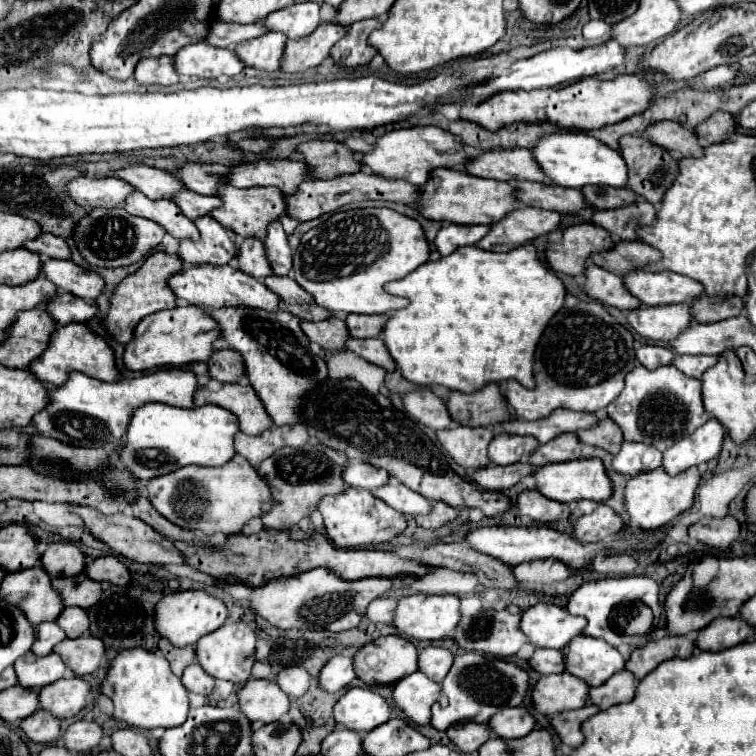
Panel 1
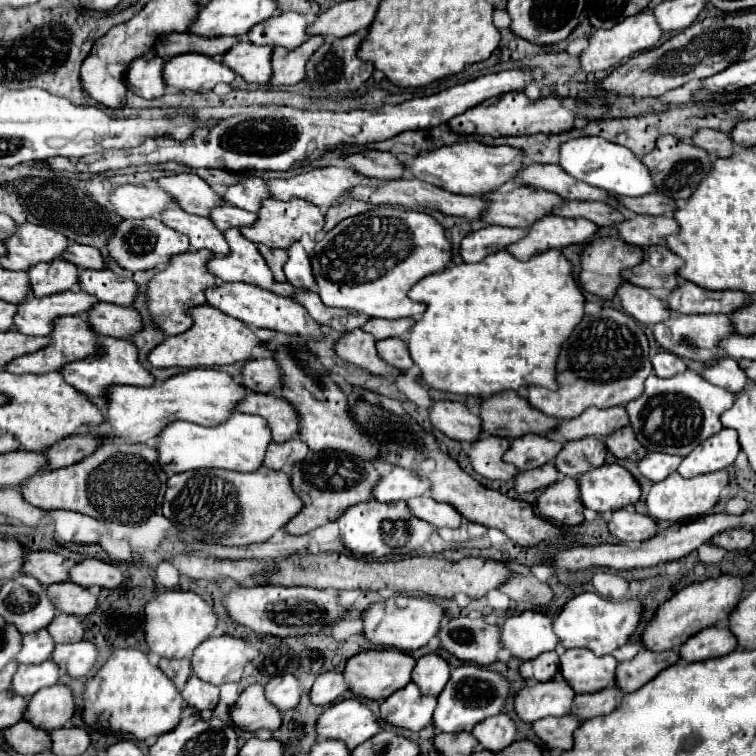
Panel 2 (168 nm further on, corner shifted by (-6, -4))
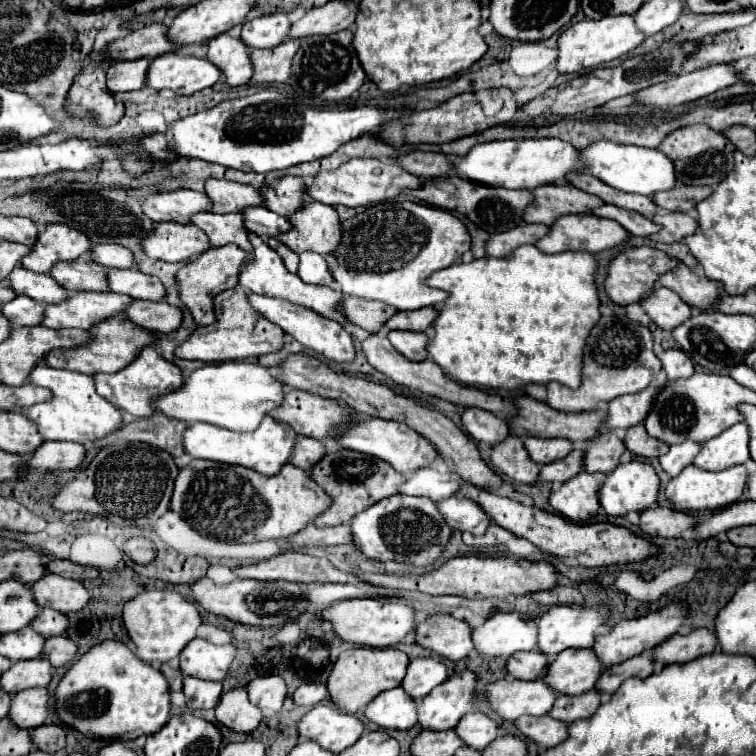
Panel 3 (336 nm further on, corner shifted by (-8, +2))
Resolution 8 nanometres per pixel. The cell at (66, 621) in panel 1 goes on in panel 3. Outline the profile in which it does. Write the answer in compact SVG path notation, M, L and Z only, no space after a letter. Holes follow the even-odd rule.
M42 608L40 610L40 616L36 616L38 620L32 622L32 628L36 628L36 632L40 632L42 636L46 638L52 638L52 636L62 636L68 632L70 628L70 622L68 622L68 616L52 610L52 608Z

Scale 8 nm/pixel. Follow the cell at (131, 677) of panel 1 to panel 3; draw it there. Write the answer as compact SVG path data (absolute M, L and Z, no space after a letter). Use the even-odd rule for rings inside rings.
M106 640L94 646L90 652L78 658L78 662L66 672L64 680L56 690L56 714L70 728L82 732L84 736L116 738L116 740L136 740L138 736L158 732L170 718L170 686L164 674L152 664L136 658L136 654L116 640Z

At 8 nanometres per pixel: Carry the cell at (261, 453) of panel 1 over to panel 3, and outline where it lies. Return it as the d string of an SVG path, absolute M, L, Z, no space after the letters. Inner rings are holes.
M300 436L294 450L292 450L292 456L290 456L290 462L298 468L312 468L312 464L316 464L316 460L320 460L320 456L324 456L324 444L316 438L306 438L306 436Z

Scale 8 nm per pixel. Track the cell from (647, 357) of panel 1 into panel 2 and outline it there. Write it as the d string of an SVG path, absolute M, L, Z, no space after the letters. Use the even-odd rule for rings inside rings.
M658 352L652 358L652 366L654 366L656 376L660 376L660 378L672 378L674 374L682 374L686 370L684 360L670 352Z

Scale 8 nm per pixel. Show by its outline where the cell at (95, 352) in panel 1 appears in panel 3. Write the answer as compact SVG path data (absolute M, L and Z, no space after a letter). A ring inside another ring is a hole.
M146 346L136 354L136 358L126 368L118 370L114 374L102 374L102 372L92 374L92 380L96 384L96 392L102 398L106 398L108 402L112 402L118 408L124 408L132 416L144 418L144 416L152 414L152 408L148 408L148 400L152 400L152 396L162 396L162 392L176 390L180 386L182 374L180 374L178 366L160 358L152 346Z

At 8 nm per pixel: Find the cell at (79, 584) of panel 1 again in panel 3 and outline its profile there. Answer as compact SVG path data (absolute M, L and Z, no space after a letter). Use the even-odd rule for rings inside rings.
M48 574L44 580L38 580L32 586L32 592L40 606L48 606L62 614L78 612L90 602L90 592L82 582L58 574Z

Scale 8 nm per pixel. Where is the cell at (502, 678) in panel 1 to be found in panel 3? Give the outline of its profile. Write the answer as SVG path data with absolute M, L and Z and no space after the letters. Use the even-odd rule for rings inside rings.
M462 670L444 684L436 686L426 698L418 702L418 722L424 730L454 730L464 714L474 712L478 700L480 696L476 692L476 674Z

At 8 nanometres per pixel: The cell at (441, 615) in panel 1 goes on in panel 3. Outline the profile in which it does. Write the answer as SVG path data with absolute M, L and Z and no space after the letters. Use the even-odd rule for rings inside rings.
M356 598L356 600L344 600L338 602L320 616L328 622L332 622L334 632L346 640L354 642L358 646L370 646L370 648L392 648L400 644L408 634L414 634L416 628L416 618L414 618L414 608L404 604L404 602L382 602L380 598Z

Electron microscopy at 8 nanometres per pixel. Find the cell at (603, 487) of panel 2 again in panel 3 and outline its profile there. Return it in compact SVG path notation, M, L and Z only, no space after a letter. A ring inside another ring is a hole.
M646 462L618 464L598 490L600 506L606 514L624 516L626 512L640 512L656 502L660 480L654 468Z

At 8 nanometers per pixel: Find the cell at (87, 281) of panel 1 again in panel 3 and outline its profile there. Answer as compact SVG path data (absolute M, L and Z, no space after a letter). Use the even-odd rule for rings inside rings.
M136 268L130 270L108 270L106 272L108 290L128 294L136 300L158 302L164 298L164 286L156 276L142 274Z

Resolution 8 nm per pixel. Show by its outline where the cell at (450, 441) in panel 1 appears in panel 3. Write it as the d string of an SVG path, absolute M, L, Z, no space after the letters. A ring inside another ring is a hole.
M508 434L498 446L490 452L490 462L498 474L508 476L512 482L534 484L538 482L540 468L534 464L518 436Z

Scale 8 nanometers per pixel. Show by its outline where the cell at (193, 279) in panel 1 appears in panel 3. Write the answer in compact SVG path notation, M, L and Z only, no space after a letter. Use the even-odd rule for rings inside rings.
M248 294L248 300L250 300L252 308L258 314L262 314L264 318L268 318L272 324L280 326L286 334L294 336L306 348L312 348L314 352L324 354L326 358L336 360L336 362L348 362L348 360L354 358L352 338L350 338L348 330L340 322L330 320L330 318L324 318L322 314L314 312L312 308L290 304L288 300L280 300L280 298L268 298L268 296L260 296L260 294Z

